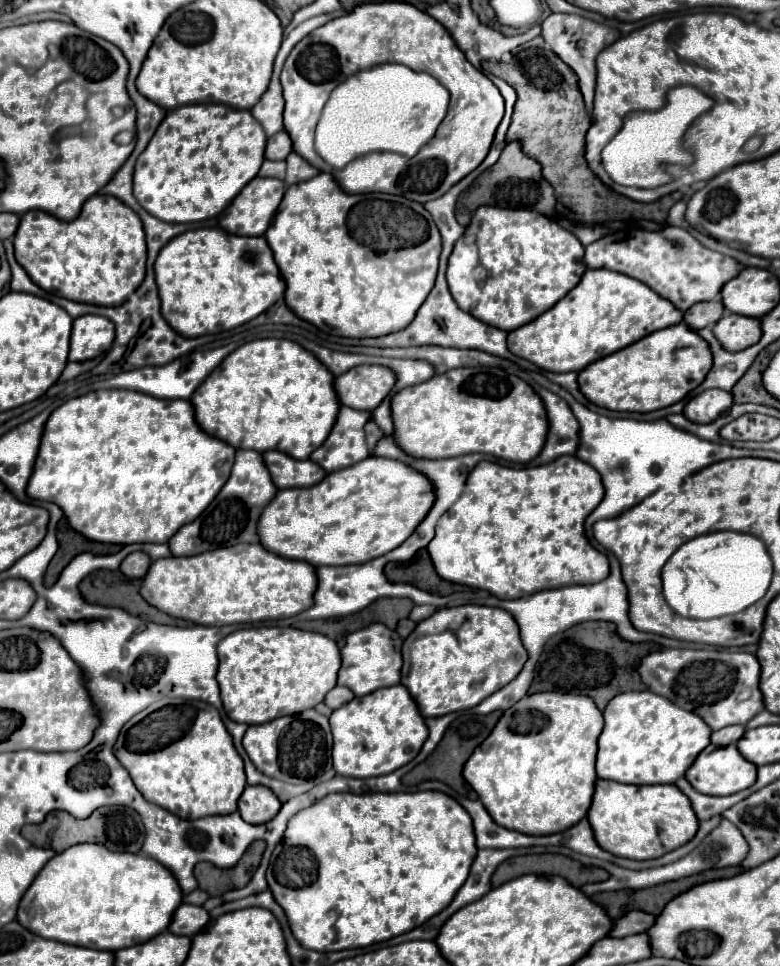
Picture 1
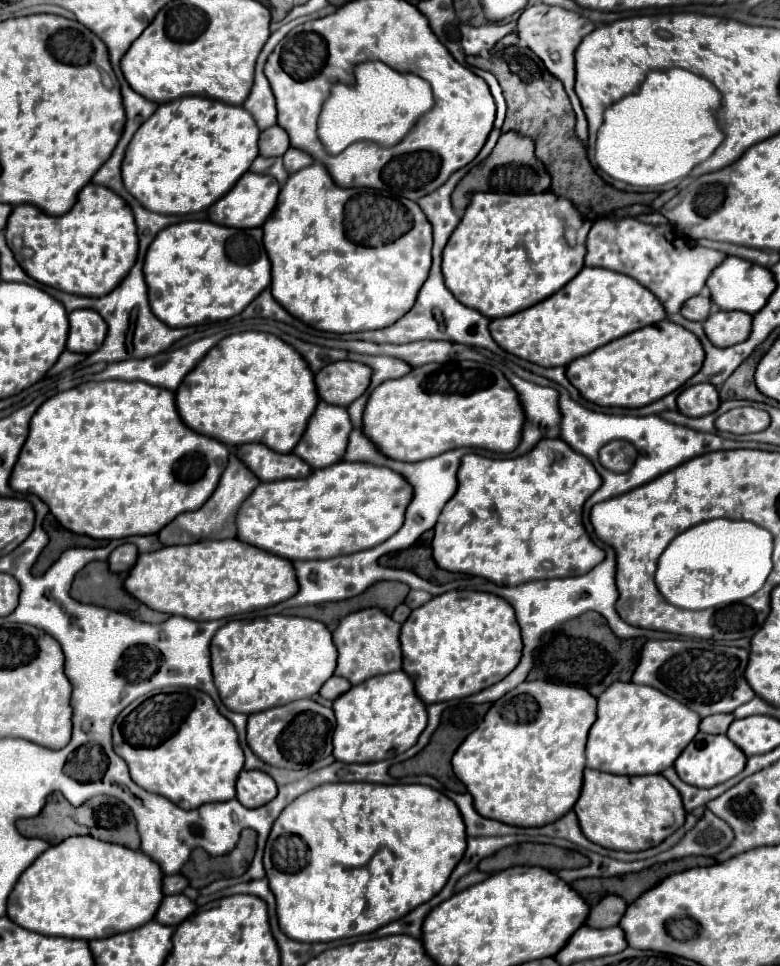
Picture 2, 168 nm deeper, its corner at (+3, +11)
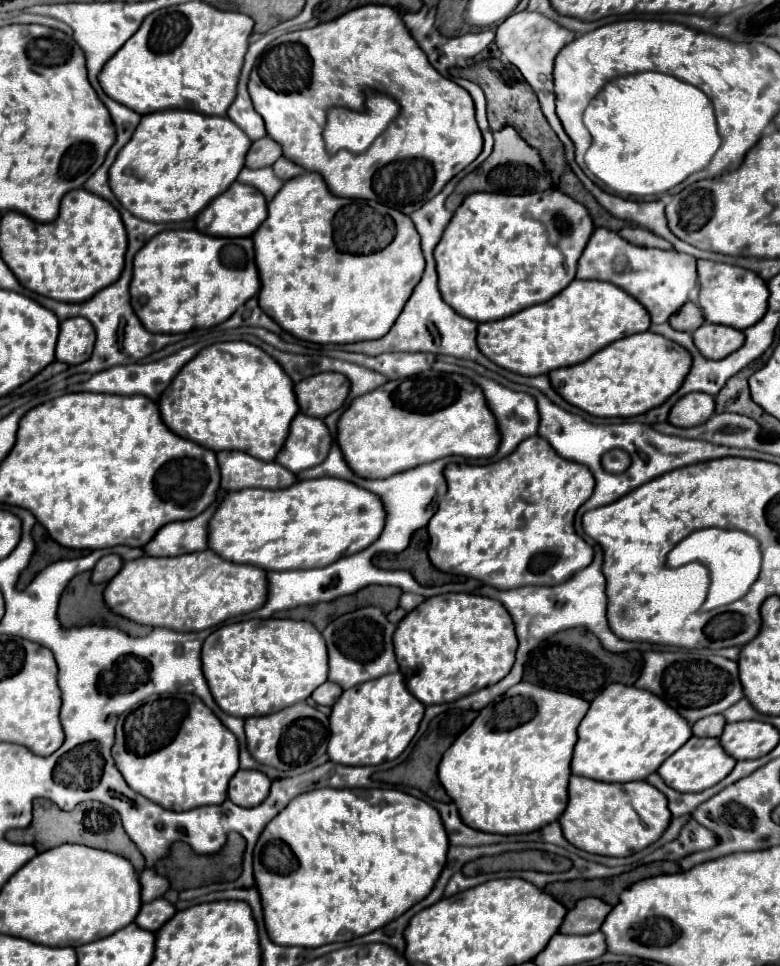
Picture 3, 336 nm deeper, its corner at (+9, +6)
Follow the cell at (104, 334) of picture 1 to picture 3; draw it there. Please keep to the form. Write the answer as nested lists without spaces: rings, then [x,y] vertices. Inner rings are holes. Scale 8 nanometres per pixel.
[[[72,317],[60,323],[56,359],[66,365],[88,361],[94,349],[94,327],[84,317]]]

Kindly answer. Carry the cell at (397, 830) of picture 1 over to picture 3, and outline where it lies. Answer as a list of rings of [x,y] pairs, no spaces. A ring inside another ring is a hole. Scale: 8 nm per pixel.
[[[314,789],[308,793],[302,793],[294,797],[272,821],[268,827],[264,827],[264,833],[260,835],[256,847],[254,847],[254,879],[256,889],[260,889],[260,899],[264,907],[264,923],[268,929],[268,935],[276,945],[298,945],[298,947],[320,947],[326,943],[338,943],[338,941],[350,941],[354,937],[372,933],[392,919],[400,917],[404,911],[408,911],[414,903],[422,901],[434,887],[436,879],[440,877],[444,865],[446,865],[446,853],[448,853],[448,835],[444,833],[444,825],[440,821],[438,811],[428,805],[422,799],[416,799],[408,793],[402,793],[398,789]]]

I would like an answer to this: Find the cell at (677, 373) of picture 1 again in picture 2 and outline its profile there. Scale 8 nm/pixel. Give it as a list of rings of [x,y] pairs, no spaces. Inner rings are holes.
[[[664,320],[572,360],[566,368],[566,376],[586,400],[598,406],[640,408],[678,390],[702,368],[702,360],[704,348],[700,340],[684,326]]]

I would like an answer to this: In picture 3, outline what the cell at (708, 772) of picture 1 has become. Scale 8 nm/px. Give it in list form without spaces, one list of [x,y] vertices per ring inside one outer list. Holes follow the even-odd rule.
[[[692,736],[688,739],[688,745],[684,745],[684,749],[678,749],[668,761],[664,761],[664,765],[658,769],[658,775],[664,779],[668,787],[676,791],[692,793],[692,791],[704,791],[716,785],[734,769],[734,765],[736,761],[722,749],[718,739]]]

